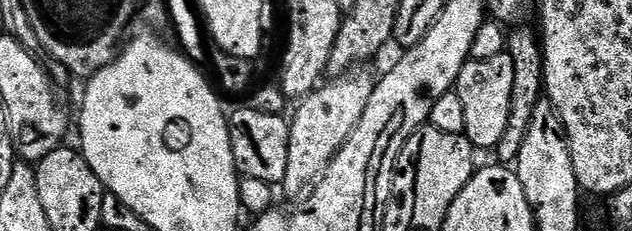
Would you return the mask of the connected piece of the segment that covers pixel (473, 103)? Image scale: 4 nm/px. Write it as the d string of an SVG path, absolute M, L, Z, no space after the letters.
M505 51L502 55L494 55L494 59L470 59L462 67L454 91L458 99L462 99L466 114L463 134L472 148L477 151L495 150L498 139L502 139L506 131L506 123L510 119L510 95L514 95L514 63L510 55Z

